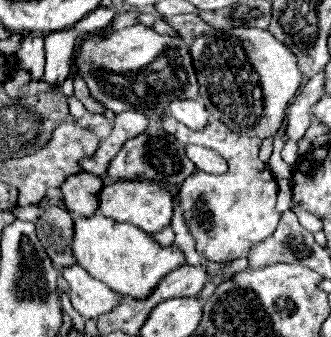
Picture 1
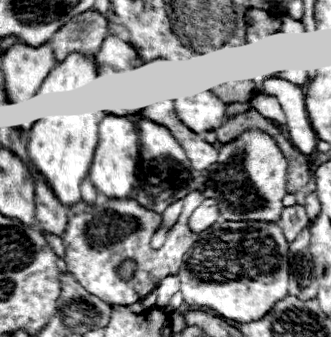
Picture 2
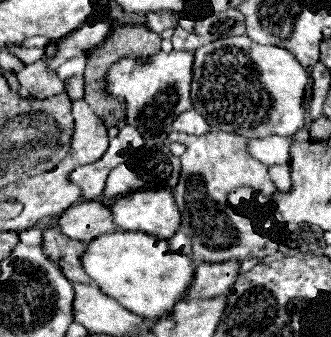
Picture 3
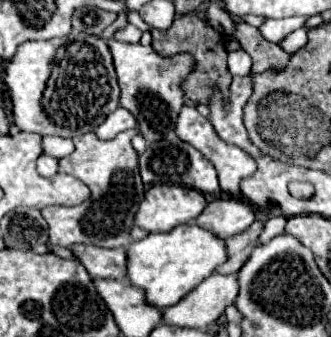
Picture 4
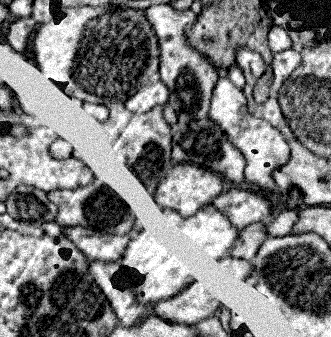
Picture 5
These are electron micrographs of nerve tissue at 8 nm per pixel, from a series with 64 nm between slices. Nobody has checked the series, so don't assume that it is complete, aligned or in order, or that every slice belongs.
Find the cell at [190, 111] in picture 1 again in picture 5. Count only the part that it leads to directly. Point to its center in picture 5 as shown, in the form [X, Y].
[155, 93]

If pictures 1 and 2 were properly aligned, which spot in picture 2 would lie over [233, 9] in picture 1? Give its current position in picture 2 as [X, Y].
[308, 265]

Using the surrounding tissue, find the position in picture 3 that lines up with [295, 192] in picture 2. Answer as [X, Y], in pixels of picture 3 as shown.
[157, 39]

